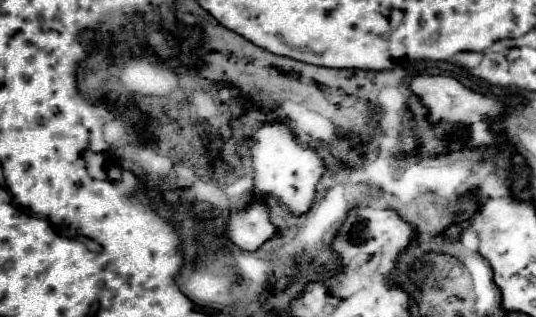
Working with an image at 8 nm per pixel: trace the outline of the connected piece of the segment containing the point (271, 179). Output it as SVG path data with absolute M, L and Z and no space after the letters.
M264 124L258 132L254 132L252 140L254 144L248 152L256 172L254 192L258 196L276 196L292 212L306 212L312 204L312 196L316 194L316 184L324 172L322 158L314 150L300 146L290 130L282 124Z

